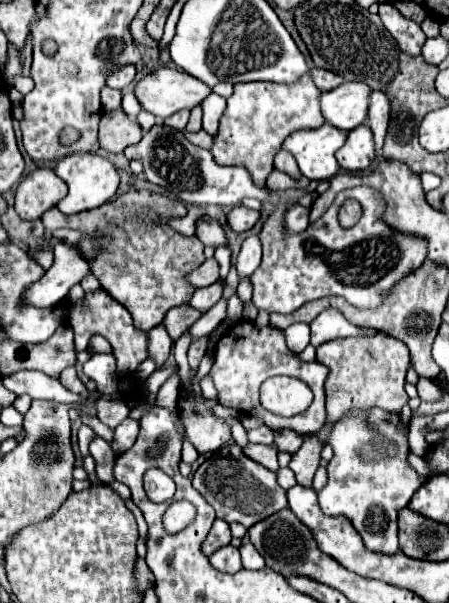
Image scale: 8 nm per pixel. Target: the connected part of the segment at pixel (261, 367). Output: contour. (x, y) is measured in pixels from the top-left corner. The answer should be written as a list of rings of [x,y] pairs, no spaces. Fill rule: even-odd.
[[[240,322],[234,328],[230,328],[228,334],[224,334],[220,338],[220,342],[216,344],[216,350],[214,350],[214,364],[210,368],[210,378],[218,390],[220,404],[240,408],[244,414],[250,414],[250,416],[258,416],[272,430],[290,428],[290,430],[298,432],[300,436],[316,434],[326,422],[326,408],[324,408],[324,380],[326,380],[326,376],[328,376],[328,368],[324,364],[300,362],[296,358],[296,354],[292,350],[288,350],[282,330],[272,328],[272,326],[260,328],[254,322]],[[278,374],[296,376],[298,380],[304,380],[312,388],[314,402],[310,404],[308,410],[304,410],[302,414],[296,414],[294,418],[282,418],[282,416],[276,416],[274,412],[262,408],[262,404],[258,400],[260,384],[266,378],[278,376]]]

